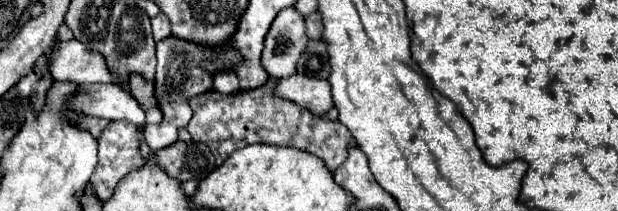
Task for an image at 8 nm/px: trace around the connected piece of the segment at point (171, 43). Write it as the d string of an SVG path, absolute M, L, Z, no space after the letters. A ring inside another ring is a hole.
M174 35L156 43L158 65L156 65L156 77L154 77L154 95L158 99L158 107L164 119L160 125L148 125L144 129L144 139L152 151L164 149L178 141L178 131L184 129L192 119L190 99L196 95L204 95L206 91L212 89L214 73L208 73L208 69L204 69L204 63L212 63L212 59L220 57L222 53L224 51L220 47L208 47L208 45L192 43L186 39L176 39Z

